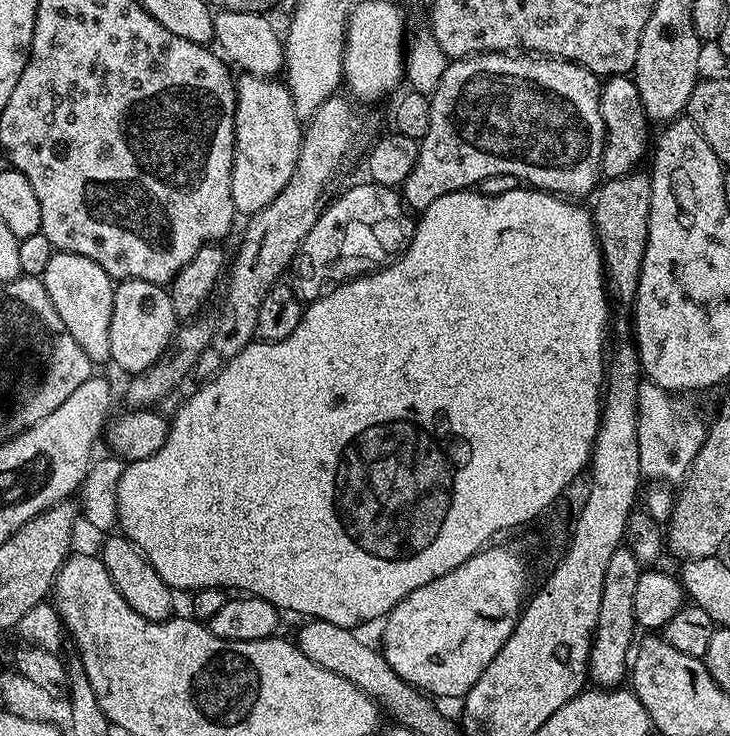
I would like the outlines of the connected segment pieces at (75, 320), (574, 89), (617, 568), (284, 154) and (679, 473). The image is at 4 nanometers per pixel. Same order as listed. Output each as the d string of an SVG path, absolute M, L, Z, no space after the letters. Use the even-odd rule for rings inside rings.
M53 251L50 263L46 266L42 277L46 286L46 294L54 302L54 310L62 322L66 322L66 330L74 334L74 342L86 350L93 365L108 364L110 354L110 314L114 306L114 281L112 277L90 258L73 252Z
M479 52L473 56L462 56L453 59L448 69L442 74L438 86L432 91L430 97L430 127L426 129L424 137L418 141L418 162L414 162L414 170L410 170L410 178L402 186L403 203L411 211L419 214L425 212L442 194L447 192L462 192L472 190L483 183L484 180L494 178L495 175L514 175L520 182L527 182L531 187L538 188L542 192L554 192L565 198L584 198L601 183L602 173L600 163L604 153L604 122L600 109L601 77L596 76L590 70L586 70L581 64L575 64L572 60L562 60L545 56L543 54L509 54L507 52Z
M627 546L614 550L606 565L602 582L602 610L598 610L598 626L592 635L592 653L588 659L588 671L593 685L614 688L625 679L630 668L630 653L637 639L638 625L634 614L634 593L638 591L638 578L642 567Z
M244 74L236 80L236 137L232 155L230 194L237 213L251 218L258 210L270 206L290 182L298 162L304 137L302 122L294 110L292 91L287 83L266 76Z
M641 379L638 386L638 458L643 479L674 484L683 481L707 436L706 420L684 404L679 397L658 387L652 380Z

